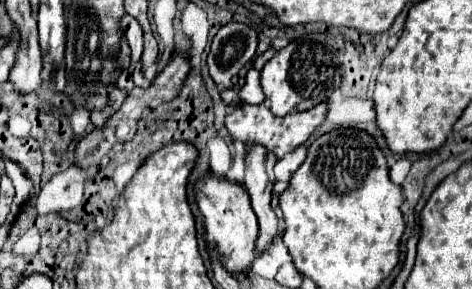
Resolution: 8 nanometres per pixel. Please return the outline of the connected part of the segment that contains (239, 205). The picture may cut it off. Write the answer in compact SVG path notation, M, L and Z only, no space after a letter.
M213 173L195 185L197 205L205 217L205 235L211 245L217 247L221 263L229 273L247 273L255 259L255 239L259 233L257 217L251 209L251 199L243 185L229 179L221 179Z

